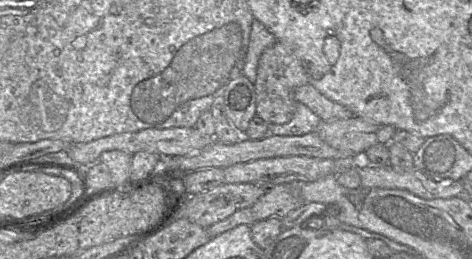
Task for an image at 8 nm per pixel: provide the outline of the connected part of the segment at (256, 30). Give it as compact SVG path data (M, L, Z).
M252 21L248 50L242 74L253 84L257 78L257 65L262 53L274 45L276 38L260 21Z

